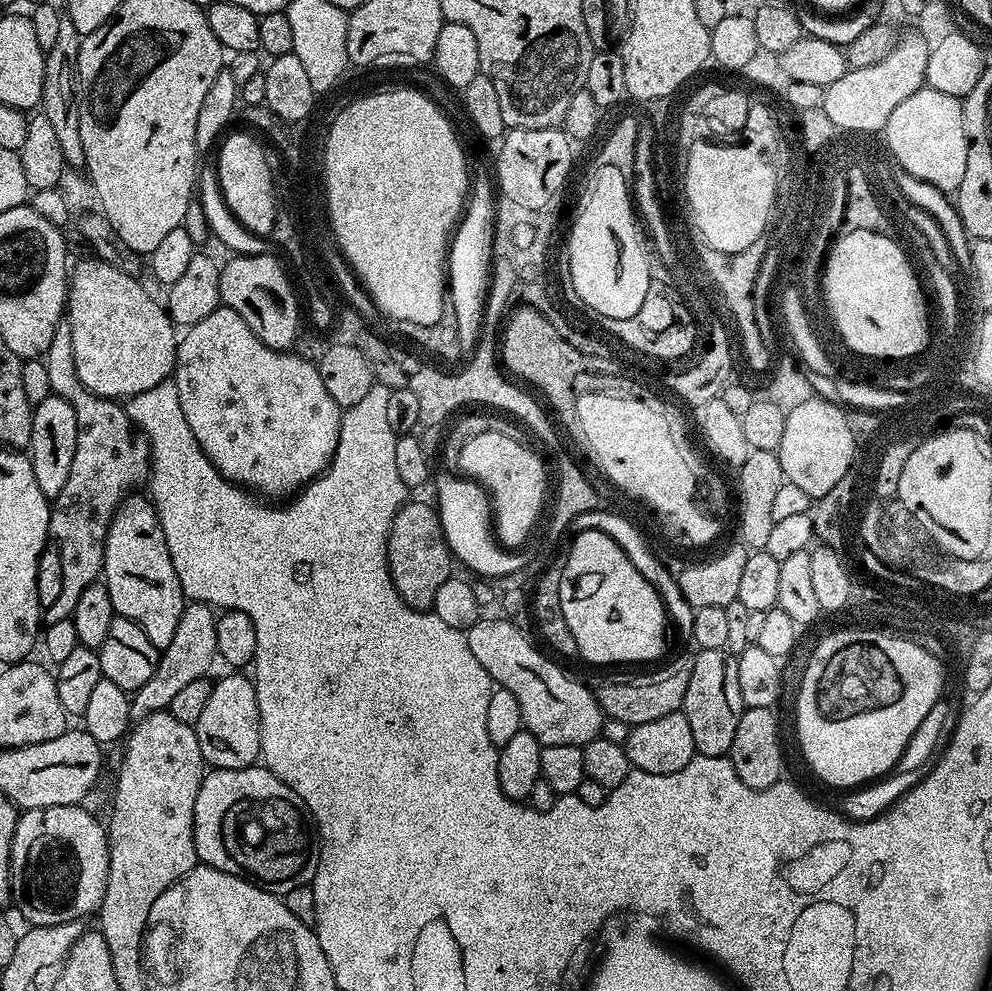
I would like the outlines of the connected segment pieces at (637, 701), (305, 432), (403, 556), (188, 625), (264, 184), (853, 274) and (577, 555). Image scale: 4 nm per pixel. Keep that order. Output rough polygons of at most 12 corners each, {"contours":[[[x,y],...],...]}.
{"contours":[[[695,655],[641,680],[595,689],[605,717],[629,726],[683,709]],[[223,306],[174,379],[208,461],[249,493],[322,475],[342,410],[319,367]],[[405,503],[388,536],[396,593],[431,609],[454,557],[439,511]],[[185,603],[133,721],[171,709],[218,660],[217,613]],[[244,132],[223,137],[214,160],[226,206],[268,238],[277,182]],[[892,236],[831,245],[824,300],[849,349],[908,358],[925,336]],[[605,532],[562,560],[566,626],[588,664],[664,652],[659,594]]]}

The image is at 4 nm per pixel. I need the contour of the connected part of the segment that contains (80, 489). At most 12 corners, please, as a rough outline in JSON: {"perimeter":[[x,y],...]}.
{"perimeter":[[68,323],[42,359],[78,442],[51,501],[69,619],[101,579],[108,528],[149,479],[152,449],[117,401],[82,386]]}

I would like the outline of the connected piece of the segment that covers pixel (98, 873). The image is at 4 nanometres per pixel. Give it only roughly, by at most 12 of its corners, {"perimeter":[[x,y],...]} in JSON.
{"perimeter":[[80,804],[19,813],[11,903],[41,928],[99,913],[108,834]]}

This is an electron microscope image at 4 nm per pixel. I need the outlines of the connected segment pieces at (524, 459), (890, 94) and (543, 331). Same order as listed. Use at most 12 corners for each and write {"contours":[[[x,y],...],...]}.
{"contours":[[[508,432],[462,447],[459,471],[495,497],[503,544],[529,539],[541,464]],[[901,35],[882,62],[849,68],[823,109],[881,124],[925,87],[929,41]],[[525,306],[502,328],[503,367],[573,421],[580,352]]]}

